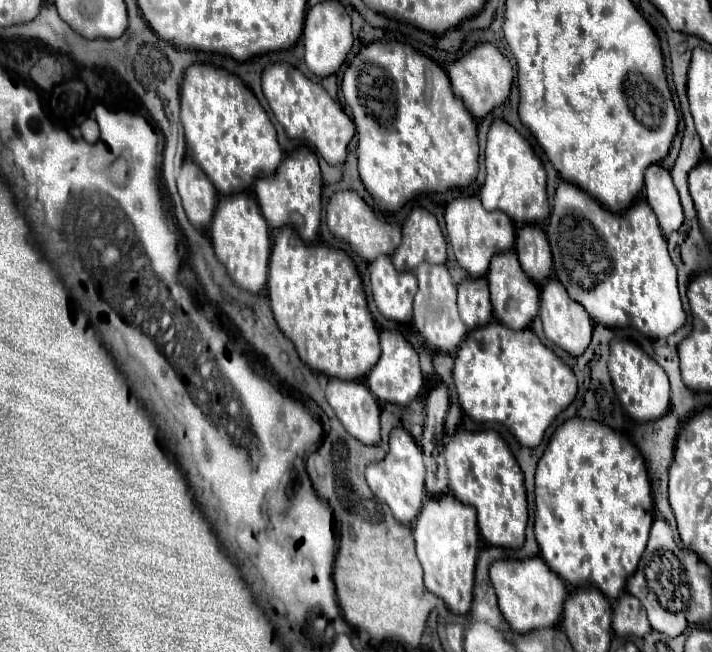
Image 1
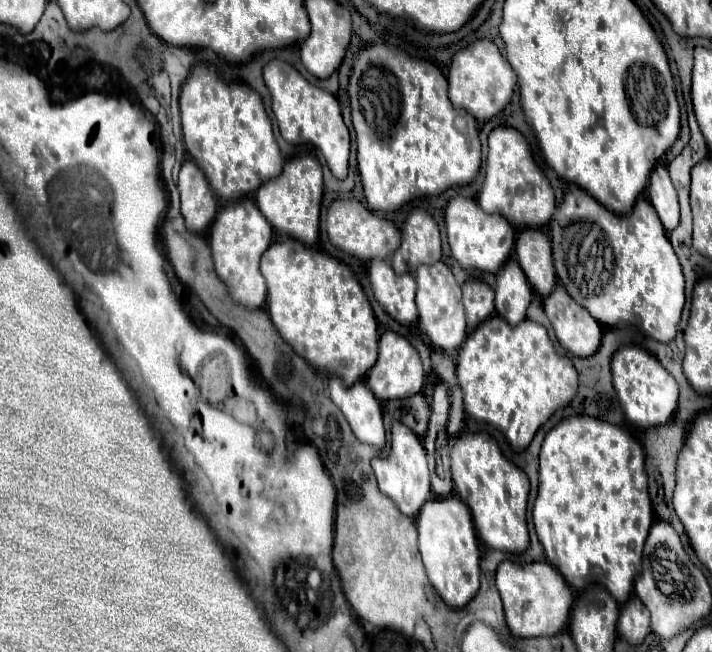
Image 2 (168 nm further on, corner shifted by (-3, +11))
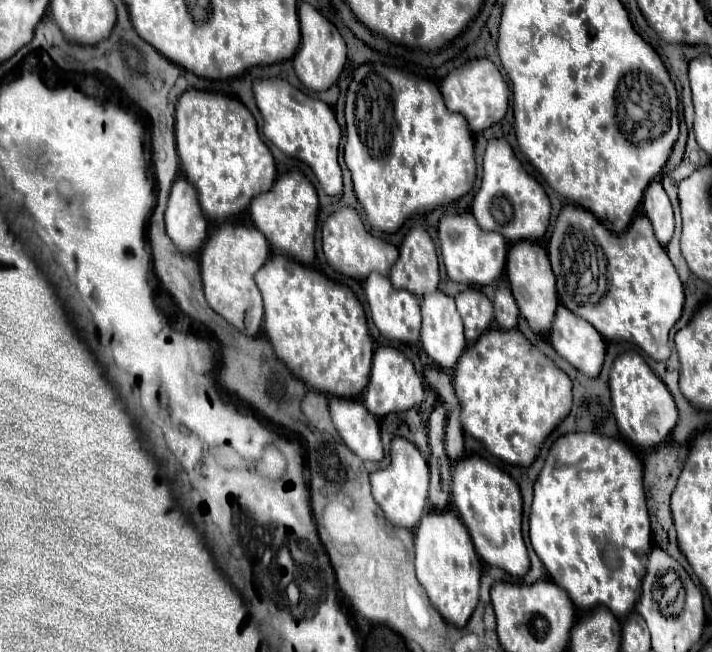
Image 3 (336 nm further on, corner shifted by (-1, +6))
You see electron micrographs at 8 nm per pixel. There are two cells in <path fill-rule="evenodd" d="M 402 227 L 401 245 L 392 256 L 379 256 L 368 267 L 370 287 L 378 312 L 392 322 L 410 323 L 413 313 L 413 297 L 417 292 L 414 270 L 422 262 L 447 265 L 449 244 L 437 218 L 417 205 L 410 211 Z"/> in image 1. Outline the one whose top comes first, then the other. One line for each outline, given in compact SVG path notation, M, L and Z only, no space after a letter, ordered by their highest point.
M417 205L402 227L401 245L390 256L397 272L411 272L422 262L447 265L449 244L437 218Z
M379 256L368 267L370 287L378 312L392 322L410 323L417 277L411 272L397 272L389 256Z

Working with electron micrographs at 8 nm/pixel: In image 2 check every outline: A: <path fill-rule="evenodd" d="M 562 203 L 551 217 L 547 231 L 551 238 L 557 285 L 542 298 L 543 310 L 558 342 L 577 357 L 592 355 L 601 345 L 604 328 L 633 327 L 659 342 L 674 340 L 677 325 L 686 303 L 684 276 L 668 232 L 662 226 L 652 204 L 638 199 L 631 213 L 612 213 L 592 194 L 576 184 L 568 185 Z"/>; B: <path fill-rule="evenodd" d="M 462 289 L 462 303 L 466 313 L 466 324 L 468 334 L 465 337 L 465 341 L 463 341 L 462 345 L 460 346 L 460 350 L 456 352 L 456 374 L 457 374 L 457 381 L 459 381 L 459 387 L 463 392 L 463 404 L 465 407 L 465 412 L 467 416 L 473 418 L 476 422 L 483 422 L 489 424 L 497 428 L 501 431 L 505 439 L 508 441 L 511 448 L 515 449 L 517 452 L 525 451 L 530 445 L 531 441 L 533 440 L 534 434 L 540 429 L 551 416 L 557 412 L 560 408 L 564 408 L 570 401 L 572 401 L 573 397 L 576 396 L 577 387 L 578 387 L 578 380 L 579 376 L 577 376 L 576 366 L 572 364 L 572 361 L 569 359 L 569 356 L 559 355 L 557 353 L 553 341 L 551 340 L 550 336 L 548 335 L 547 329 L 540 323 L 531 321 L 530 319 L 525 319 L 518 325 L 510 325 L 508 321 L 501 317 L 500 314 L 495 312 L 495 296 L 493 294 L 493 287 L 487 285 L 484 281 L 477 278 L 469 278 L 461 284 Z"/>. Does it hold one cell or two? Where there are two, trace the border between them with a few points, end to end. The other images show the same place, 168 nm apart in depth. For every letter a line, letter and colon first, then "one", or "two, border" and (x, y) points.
A: two, border (557, 282), (580, 304), (604, 327)
B: two, border (495, 313), (486, 320), (481, 321), (468, 332)

